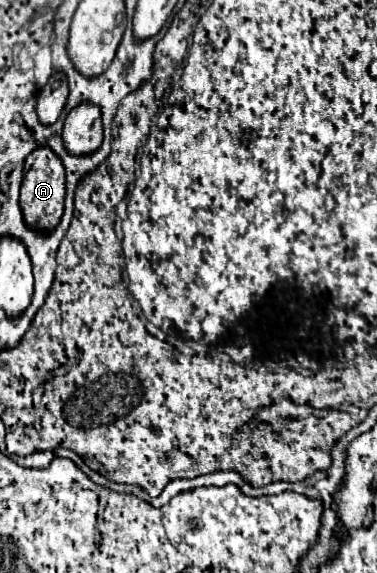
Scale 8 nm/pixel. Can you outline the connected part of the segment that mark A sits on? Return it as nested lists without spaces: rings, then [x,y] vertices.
[[[40,145],[26,157],[24,181],[22,181],[22,189],[20,189],[20,205],[22,205],[22,213],[26,217],[26,223],[30,227],[52,229],[54,225],[58,225],[62,211],[64,211],[64,193],[66,193],[64,181],[66,181],[64,165],[50,147]]]

